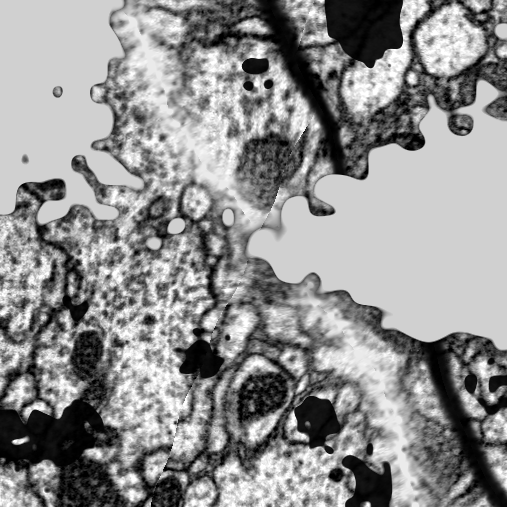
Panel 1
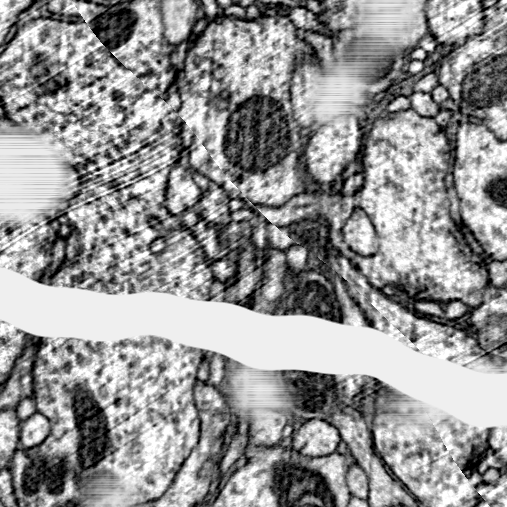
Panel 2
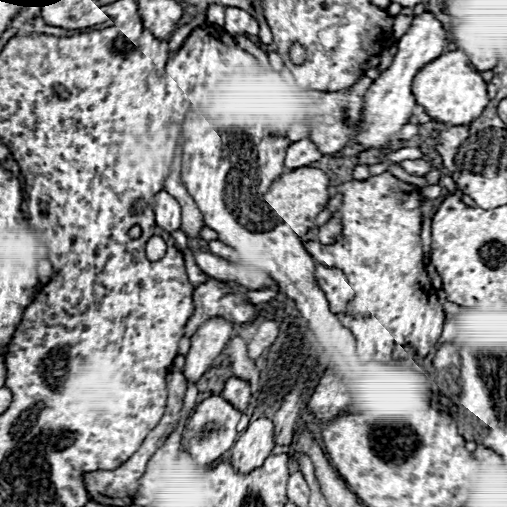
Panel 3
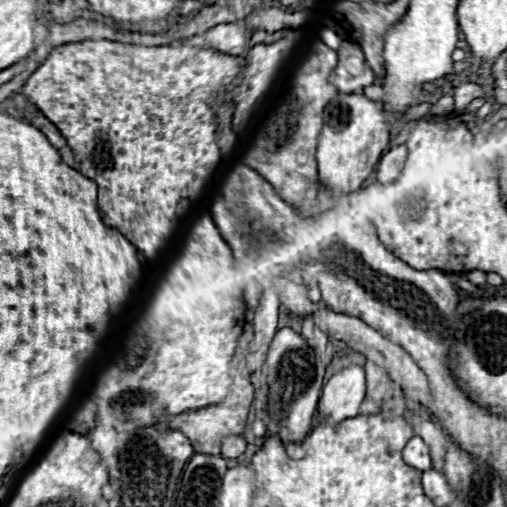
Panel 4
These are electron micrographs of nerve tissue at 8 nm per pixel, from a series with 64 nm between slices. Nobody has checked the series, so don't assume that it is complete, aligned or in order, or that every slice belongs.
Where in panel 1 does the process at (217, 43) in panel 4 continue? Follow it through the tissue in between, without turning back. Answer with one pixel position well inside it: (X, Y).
(173, 29)

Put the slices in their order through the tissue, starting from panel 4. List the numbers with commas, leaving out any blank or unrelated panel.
4, 1, 3, 2

